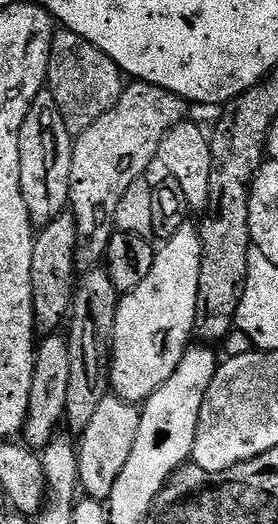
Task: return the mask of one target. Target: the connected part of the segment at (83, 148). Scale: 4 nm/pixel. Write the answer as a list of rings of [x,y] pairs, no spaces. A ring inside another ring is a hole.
[[[130,82],[123,87],[116,106],[112,106],[106,114],[97,118],[88,130],[76,136],[72,154],[68,208],[76,218],[78,249],[74,252],[74,257],[79,269],[97,268],[105,261],[110,240],[116,231],[114,219],[116,206],[120,206],[120,198],[124,198],[124,193],[128,190],[128,186],[132,186],[132,182],[143,179],[147,175],[146,171],[152,166],[155,167],[164,134],[168,134],[168,130],[172,130],[187,119],[186,108],[188,109],[187,101],[181,100],[179,96],[160,86]]]

